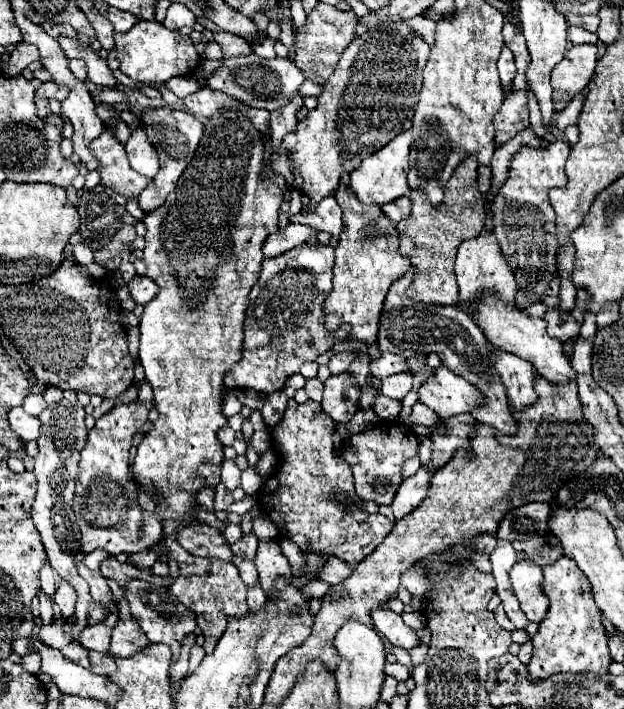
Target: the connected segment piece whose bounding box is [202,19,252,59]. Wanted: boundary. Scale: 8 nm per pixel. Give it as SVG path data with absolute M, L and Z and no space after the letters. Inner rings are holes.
M202 19L202 23L214 33L214 41L222 47L224 59L236 57L236 55L248 55L248 53L252 53L250 45L248 45L242 37L234 37L232 33L228 33L228 31L216 27L216 25L208 25L208 21L204 21L204 19Z

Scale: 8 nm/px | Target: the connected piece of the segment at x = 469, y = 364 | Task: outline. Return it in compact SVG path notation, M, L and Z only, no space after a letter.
M408 269L398 281L392 283L386 303L382 307L380 315L380 329L376 335L376 343L382 351L390 351L394 355L402 357L412 357L412 353L436 353L442 361L444 367L448 367L452 373L462 375L468 379L468 383L476 385L480 393L484 395L484 405L480 409L472 411L472 417L480 423L492 425L500 429L506 435L516 433L516 421L508 409L508 397L504 393L504 383L500 381L500 375L496 375L496 369L492 369L492 361L488 361L488 341L484 333L470 321L464 311L454 305L454 307L436 307L436 305L424 305L410 301L406 297L406 289L414 279L416 269Z

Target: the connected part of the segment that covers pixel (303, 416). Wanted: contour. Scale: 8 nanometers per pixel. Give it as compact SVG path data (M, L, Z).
M290 399L284 419L276 427L276 433L272 433L272 445L274 445L272 449L276 449L276 457L280 463L274 475L270 475L260 489L260 509L266 515L270 515L270 519L276 523L284 539L294 541L304 551L304 555L308 557L308 567L306 567L308 571L322 567L320 553L334 555L344 563L356 567L364 557L368 557L380 545L380 541L384 541L384 537L392 529L392 525L368 525L370 515L362 511L362 499L354 491L352 469L350 465L344 463L342 457L334 455L334 443L332 443L334 429L336 423L320 409L320 403L306 401L298 405L294 399Z

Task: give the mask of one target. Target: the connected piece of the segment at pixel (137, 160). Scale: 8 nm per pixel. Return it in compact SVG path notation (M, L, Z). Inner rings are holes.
M138 127L128 143L126 143L126 153L128 153L128 161L130 161L130 167L134 171L138 171L140 175L144 177L154 177L158 173L158 155L156 155L156 149L152 145L148 145L148 137L144 133L142 127Z

